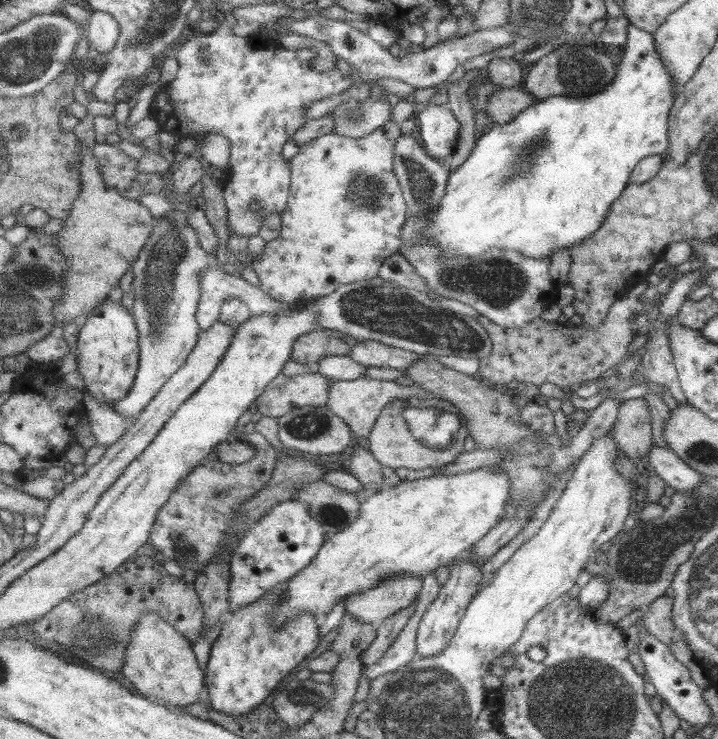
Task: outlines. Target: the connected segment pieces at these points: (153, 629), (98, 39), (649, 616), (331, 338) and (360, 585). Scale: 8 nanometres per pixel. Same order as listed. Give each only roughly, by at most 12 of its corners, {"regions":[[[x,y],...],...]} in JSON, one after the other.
{"regions":[[[157,613],[133,629],[122,673],[185,712],[206,674],[194,643]],[[92,11],[88,44],[110,53],[121,29],[112,14]],[[661,595],[643,609],[643,627],[663,645],[679,636],[672,599]],[[317,328],[295,341],[292,359],[316,366],[349,355],[358,340]],[[499,467],[374,492],[283,585],[277,627],[450,568],[506,513]]]}

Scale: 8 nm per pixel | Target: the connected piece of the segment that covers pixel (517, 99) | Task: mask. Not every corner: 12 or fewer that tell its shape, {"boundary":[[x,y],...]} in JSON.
{"boundary":[[502,87],[487,112],[495,125],[511,122],[537,101],[524,87]]}

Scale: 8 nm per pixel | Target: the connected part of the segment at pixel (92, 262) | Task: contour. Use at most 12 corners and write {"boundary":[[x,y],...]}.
{"boundary":[[83,184],[57,232],[68,258],[55,326],[94,312],[152,236],[147,206],[106,185]]}

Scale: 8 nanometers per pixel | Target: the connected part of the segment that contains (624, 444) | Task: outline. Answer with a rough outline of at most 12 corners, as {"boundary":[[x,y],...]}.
{"boundary":[[643,397],[622,401],[609,431],[639,460],[653,445]]}

